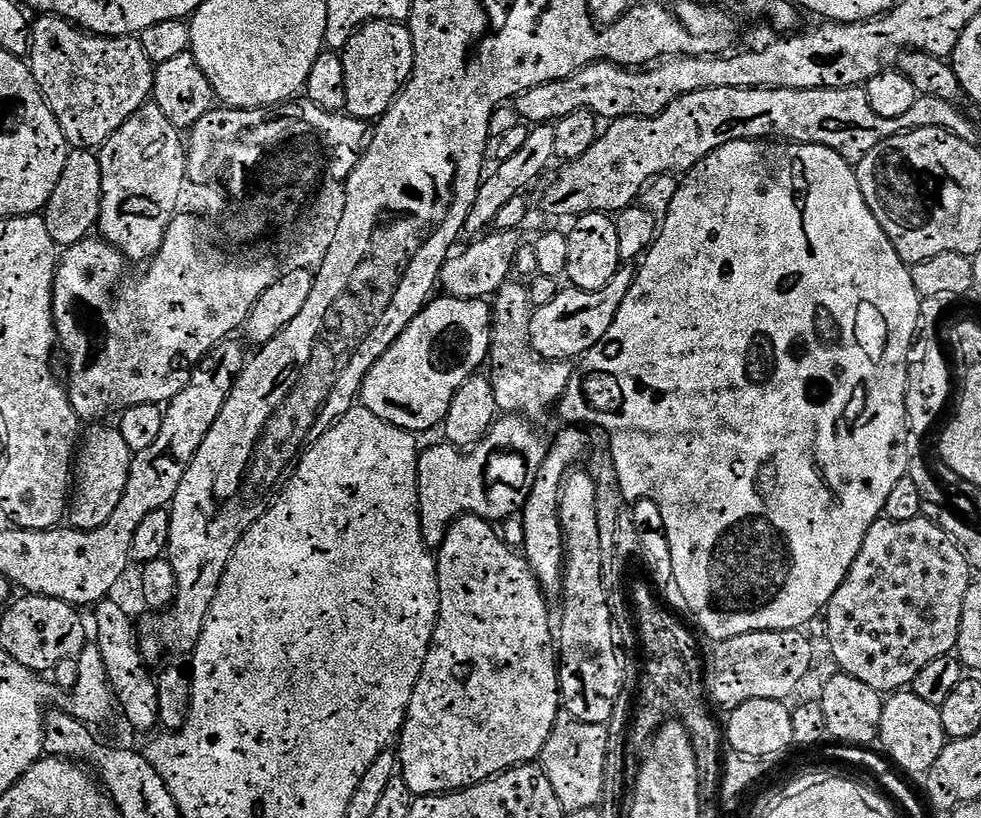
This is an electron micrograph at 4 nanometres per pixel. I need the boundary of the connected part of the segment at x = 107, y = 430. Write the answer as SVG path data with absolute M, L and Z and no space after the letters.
M96 422L85 429L74 458L68 522L76 529L97 529L105 525L121 501L129 480L129 467L134 454L123 441L119 427L106 425Z

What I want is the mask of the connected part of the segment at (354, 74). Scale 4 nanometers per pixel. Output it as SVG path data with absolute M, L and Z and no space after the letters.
M371 20L353 32L348 45L342 49L345 68L345 109L349 116L367 122L375 122L384 115L384 111L396 100L396 96L404 89L412 78L414 70L414 42L407 23L399 20Z

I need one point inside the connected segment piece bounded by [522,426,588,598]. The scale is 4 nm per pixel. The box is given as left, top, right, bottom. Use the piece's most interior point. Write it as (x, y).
(543, 548)

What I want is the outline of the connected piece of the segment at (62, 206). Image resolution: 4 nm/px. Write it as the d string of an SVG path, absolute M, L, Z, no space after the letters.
M72 148L66 158L66 167L62 169L62 178L58 178L58 186L54 186L54 194L50 194L50 202L42 213L52 241L61 249L66 249L74 242L89 239L100 223L101 206L102 170L99 155L87 148Z

